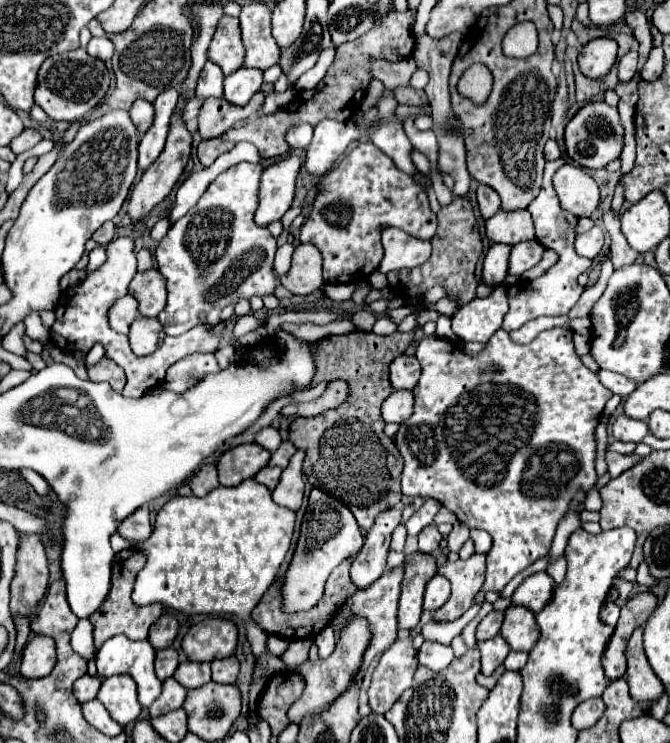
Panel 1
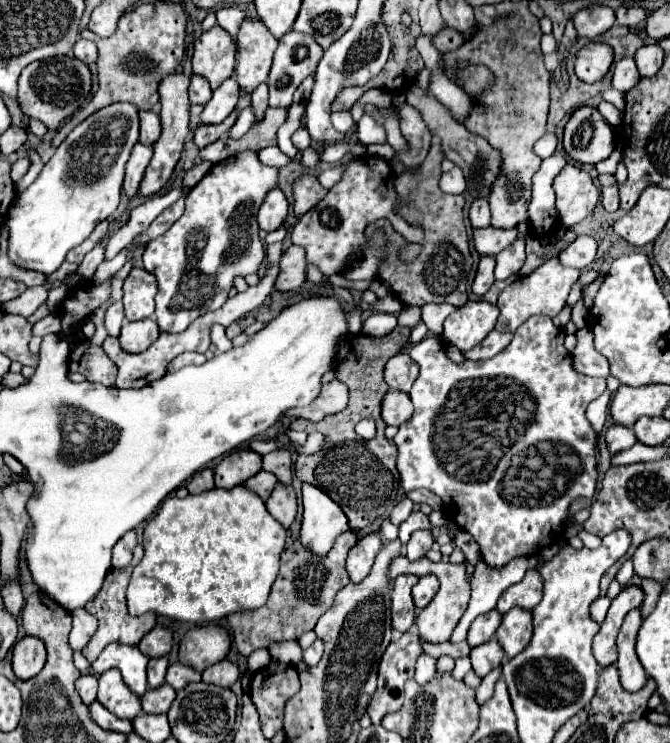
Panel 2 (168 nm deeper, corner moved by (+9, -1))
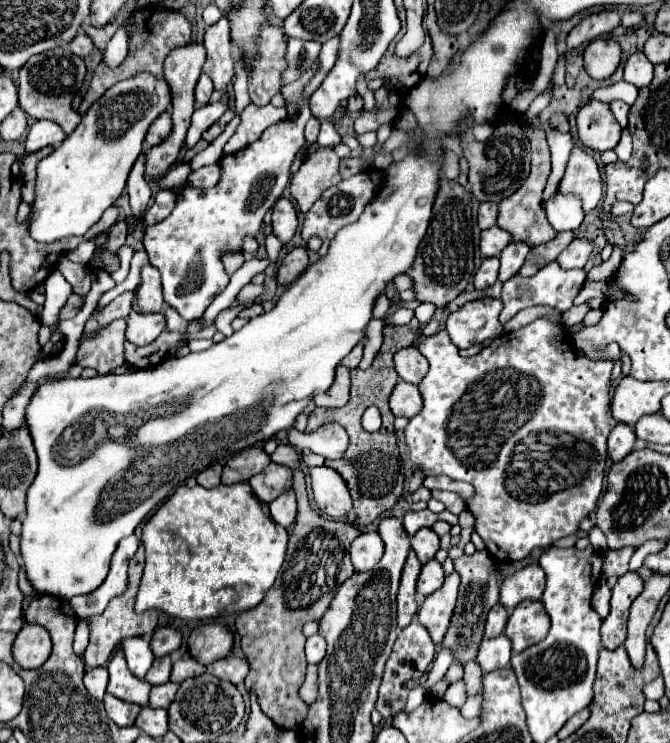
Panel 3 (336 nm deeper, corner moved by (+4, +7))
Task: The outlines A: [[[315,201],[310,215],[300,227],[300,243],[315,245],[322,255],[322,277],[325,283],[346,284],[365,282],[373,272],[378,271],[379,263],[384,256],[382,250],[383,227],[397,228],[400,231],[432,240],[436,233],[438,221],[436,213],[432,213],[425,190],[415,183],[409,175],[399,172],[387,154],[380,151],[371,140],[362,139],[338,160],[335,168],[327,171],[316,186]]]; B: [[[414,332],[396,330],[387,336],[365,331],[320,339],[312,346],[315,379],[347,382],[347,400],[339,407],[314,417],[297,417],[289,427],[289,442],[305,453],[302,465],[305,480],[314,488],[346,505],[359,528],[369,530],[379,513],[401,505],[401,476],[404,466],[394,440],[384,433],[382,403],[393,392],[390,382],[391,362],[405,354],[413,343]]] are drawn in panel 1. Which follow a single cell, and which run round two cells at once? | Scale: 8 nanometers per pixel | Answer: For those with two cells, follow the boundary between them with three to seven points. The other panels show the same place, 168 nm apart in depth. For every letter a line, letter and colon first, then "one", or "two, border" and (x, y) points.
A: one
B: one

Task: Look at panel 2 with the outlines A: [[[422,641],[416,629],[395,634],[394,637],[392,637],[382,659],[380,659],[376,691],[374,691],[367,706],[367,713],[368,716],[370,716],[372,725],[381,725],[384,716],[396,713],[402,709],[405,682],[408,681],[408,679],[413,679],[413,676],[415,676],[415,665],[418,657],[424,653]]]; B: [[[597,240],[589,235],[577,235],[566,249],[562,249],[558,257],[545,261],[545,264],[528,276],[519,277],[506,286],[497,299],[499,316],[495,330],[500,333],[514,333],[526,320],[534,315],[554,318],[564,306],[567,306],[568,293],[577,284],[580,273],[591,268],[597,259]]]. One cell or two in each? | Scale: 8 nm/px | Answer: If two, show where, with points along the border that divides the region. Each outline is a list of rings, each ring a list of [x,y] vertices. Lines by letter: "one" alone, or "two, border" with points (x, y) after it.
A: one
B: two, border (557, 257), (556, 259), (563, 266), (581, 270)

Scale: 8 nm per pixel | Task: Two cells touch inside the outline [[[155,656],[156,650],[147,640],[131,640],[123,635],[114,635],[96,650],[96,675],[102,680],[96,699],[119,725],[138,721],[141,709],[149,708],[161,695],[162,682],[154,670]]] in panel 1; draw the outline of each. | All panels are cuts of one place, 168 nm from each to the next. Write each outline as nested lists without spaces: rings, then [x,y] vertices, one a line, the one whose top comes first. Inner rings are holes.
[[[114,635],[96,650],[96,675],[100,679],[112,675],[129,675],[136,683],[140,706],[147,709],[162,693],[162,682],[156,677],[154,670],[155,656],[156,650],[151,647],[147,640],[131,640],[123,635]]]
[[[112,675],[101,680],[96,699],[105,706],[112,719],[122,726],[138,721],[142,707],[133,678],[129,675]]]

